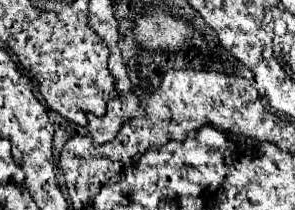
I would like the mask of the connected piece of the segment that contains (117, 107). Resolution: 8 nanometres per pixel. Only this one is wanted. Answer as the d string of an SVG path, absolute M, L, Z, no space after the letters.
M134 94L117 96L107 102L106 113L95 116L87 112L87 129L95 145L102 145L115 138L123 123L139 115L140 101Z

